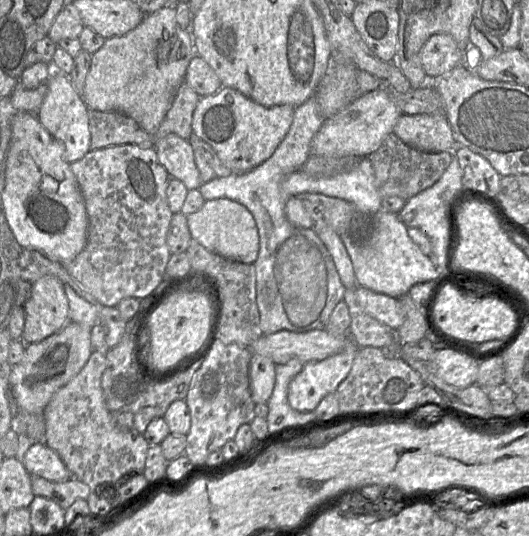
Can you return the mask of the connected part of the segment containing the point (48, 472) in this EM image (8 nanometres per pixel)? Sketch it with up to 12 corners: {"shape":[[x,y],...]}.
{"shape":[[44,442],[23,453],[30,475],[64,482],[71,473]]}

